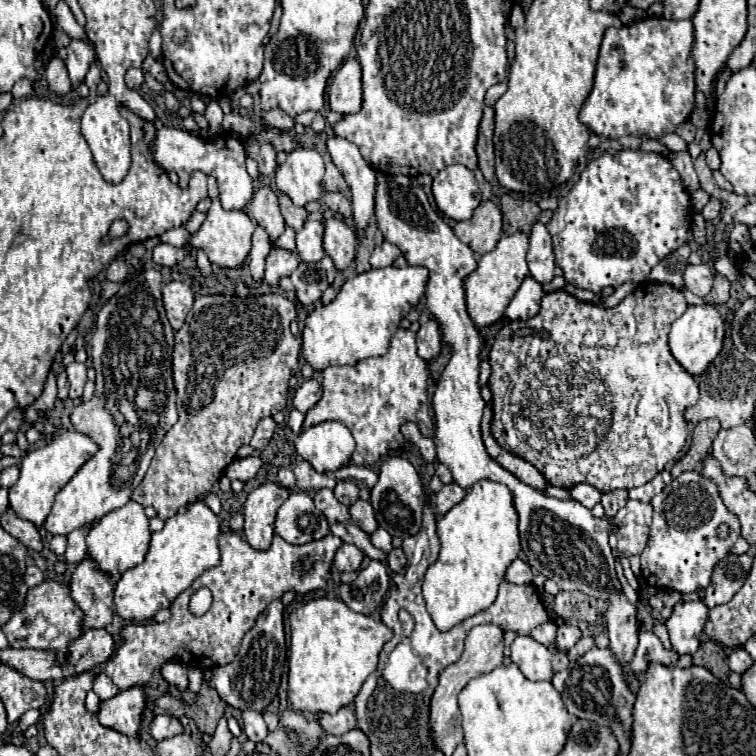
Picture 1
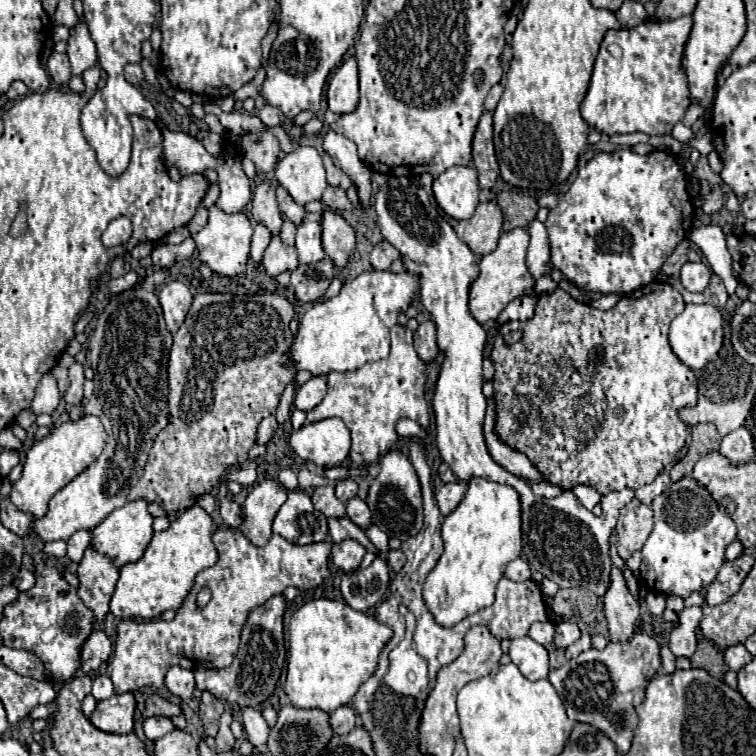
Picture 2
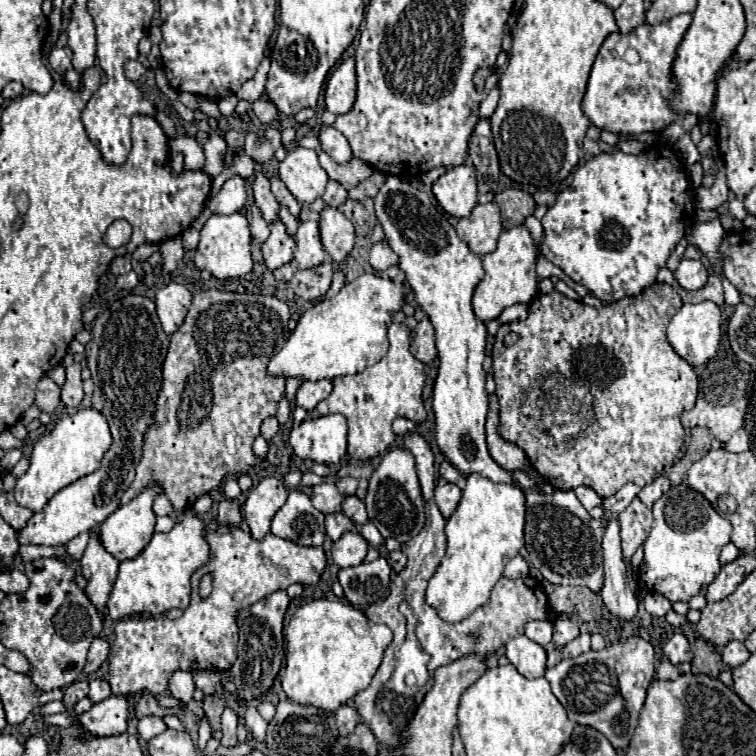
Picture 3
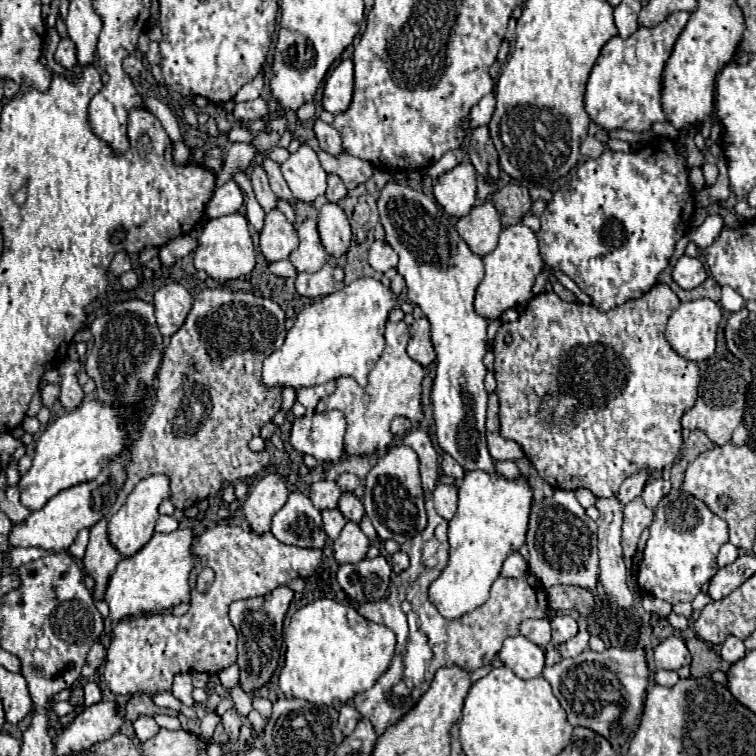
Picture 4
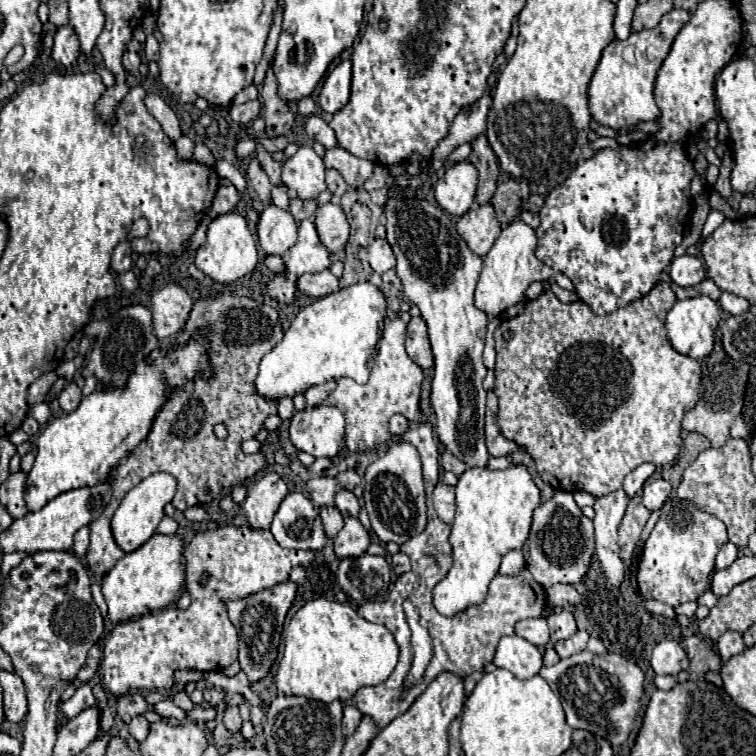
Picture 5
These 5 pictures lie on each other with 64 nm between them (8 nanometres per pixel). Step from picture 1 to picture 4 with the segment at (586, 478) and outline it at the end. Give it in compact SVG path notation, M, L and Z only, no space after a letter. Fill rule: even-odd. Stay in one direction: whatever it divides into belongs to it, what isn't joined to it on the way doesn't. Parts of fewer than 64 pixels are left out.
M656 284L652 286L644 296L636 298L636 300L628 300L624 302L620 308L612 308L612 312L600 312L596 306L586 306L580 302L564 302L560 300L560 296L556 292L542 292L536 294L526 310L522 312L522 316L516 322L508 322L502 324L498 328L498 334L494 338L494 376L498 382L498 400L500 400L500 434L508 440L514 440L516 444L520 444L520 448L524 450L524 454L530 458L530 462L534 464L534 468L538 470L540 478L546 480L552 488L562 488L562 490L576 490L580 486L592 490L594 496L598 498L610 498L618 492L620 484L640 472L640 470L648 470L650 474L662 470L668 464L674 464L674 460L680 454L682 448L682 426L680 426L680 418L686 410L690 410L696 402L696 392L698 392L698 366L686 358L682 358L680 354L676 354L672 350L672 346L668 344L668 340L664 338L664 328L668 318L672 316L672 312L680 306L678 296L670 290L668 284ZM554 392L572 392L572 394L580 394L580 408L578 408L578 416L576 416L576 426L568 428L562 424L554 424L548 422L540 416L534 414L534 408L542 406L542 398L546 394L554 394ZM528 398L534 398L534 408L528 410Z

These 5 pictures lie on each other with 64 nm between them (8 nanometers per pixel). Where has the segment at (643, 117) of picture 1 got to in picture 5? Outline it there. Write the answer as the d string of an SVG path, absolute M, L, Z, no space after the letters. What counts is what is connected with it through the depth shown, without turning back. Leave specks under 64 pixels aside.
M672 10L664 14L656 28L634 32L626 42L610 42L604 48L588 86L590 114L598 124L610 128L630 128L638 122L660 118L660 110L654 102L656 74L666 60L676 34L688 20L690 14L686 10Z

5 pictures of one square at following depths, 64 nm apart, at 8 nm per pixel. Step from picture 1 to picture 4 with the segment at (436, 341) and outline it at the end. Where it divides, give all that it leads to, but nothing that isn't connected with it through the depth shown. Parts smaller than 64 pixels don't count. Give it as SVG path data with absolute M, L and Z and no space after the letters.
M426 317L416 319L409 326L411 339L407 345L407 353L410 358L420 362L422 366L428 366L436 359L436 353L430 339L430 324Z

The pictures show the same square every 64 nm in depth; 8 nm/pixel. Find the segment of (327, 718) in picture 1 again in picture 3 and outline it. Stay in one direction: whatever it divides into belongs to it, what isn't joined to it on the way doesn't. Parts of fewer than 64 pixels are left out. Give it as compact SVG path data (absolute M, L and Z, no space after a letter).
M342 704L338 710L336 710L336 728L340 732L340 736L348 736L358 724L358 712L348 706L348 704Z

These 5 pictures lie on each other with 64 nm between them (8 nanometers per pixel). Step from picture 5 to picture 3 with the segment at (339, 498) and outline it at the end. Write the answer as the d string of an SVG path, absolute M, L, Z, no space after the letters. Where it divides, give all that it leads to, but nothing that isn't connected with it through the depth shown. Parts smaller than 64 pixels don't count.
M346 496L344 498L344 504L342 504L342 512L354 522L354 524L358 524L358 526L362 526L362 524L366 524L368 522L368 516L366 516L366 506L364 506L364 502L360 500L360 498L356 498L356 496Z

